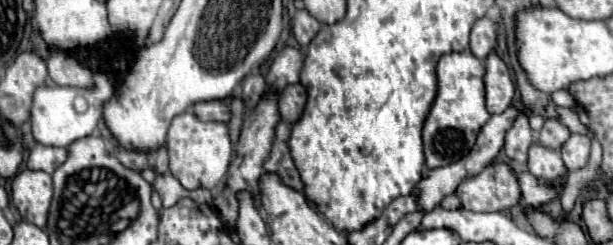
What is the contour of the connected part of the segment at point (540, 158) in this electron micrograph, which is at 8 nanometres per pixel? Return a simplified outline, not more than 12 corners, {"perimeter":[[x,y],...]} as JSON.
{"perimeter":[[529,147],[529,173],[553,181],[565,173],[561,151]]}

